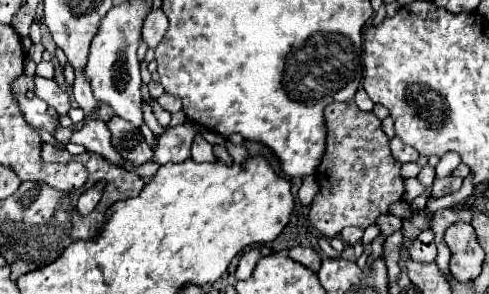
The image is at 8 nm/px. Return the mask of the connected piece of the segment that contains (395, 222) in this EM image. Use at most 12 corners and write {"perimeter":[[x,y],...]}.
{"perimeter":[[386,213],[377,218],[381,234],[388,238],[402,230],[401,218]]}

